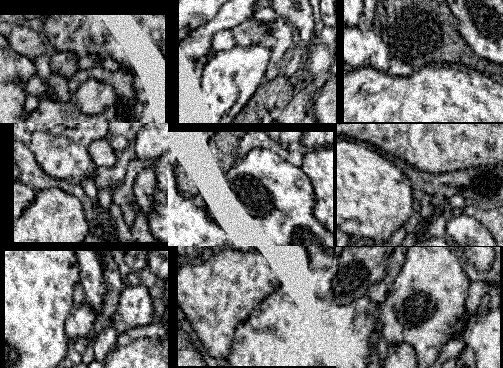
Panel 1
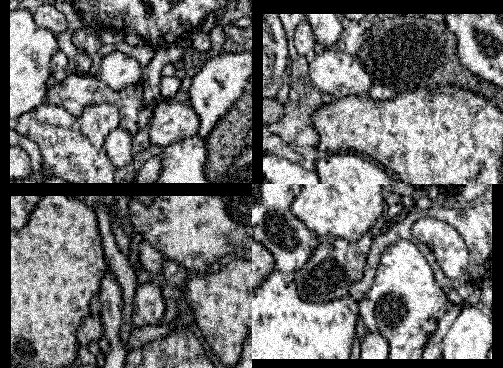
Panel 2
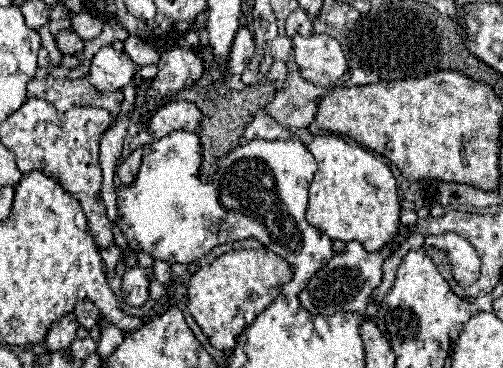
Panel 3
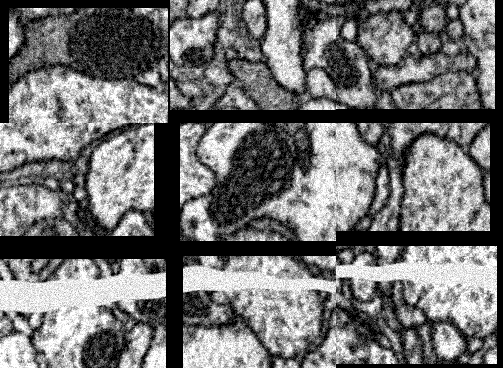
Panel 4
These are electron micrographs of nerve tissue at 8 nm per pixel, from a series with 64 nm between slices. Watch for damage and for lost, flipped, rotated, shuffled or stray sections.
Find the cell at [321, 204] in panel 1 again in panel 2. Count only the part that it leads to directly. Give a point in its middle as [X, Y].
[342, 191]

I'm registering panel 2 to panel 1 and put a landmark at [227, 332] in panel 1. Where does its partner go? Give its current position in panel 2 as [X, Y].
[234, 342]

